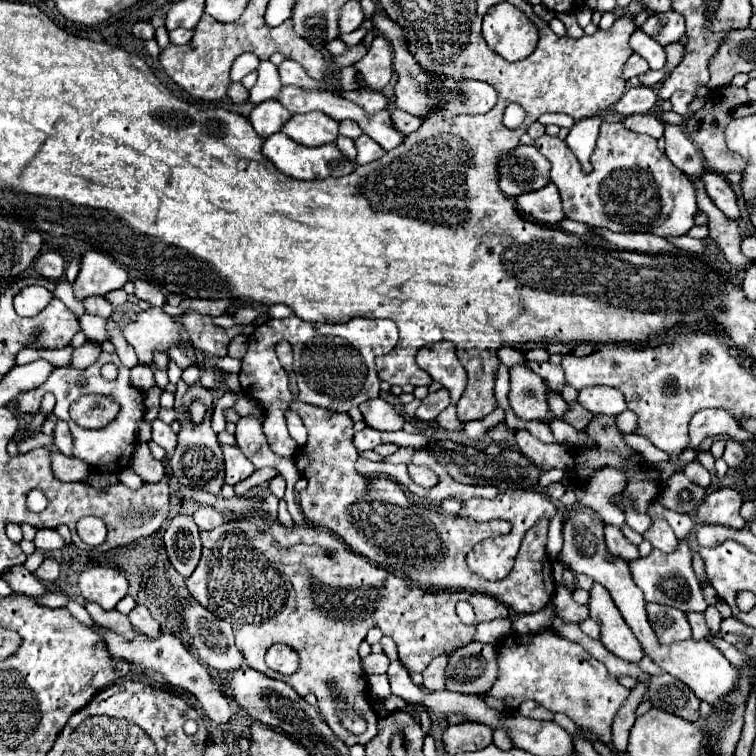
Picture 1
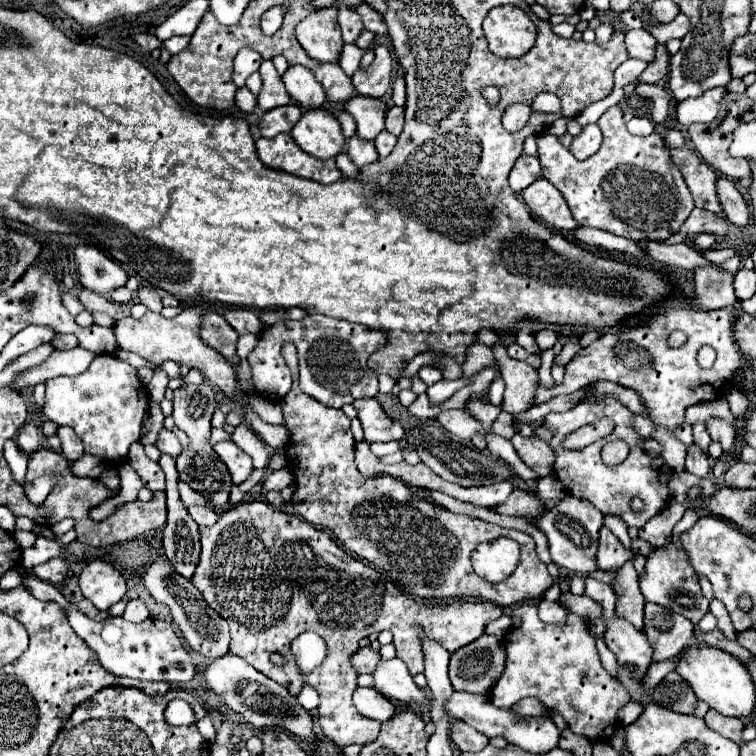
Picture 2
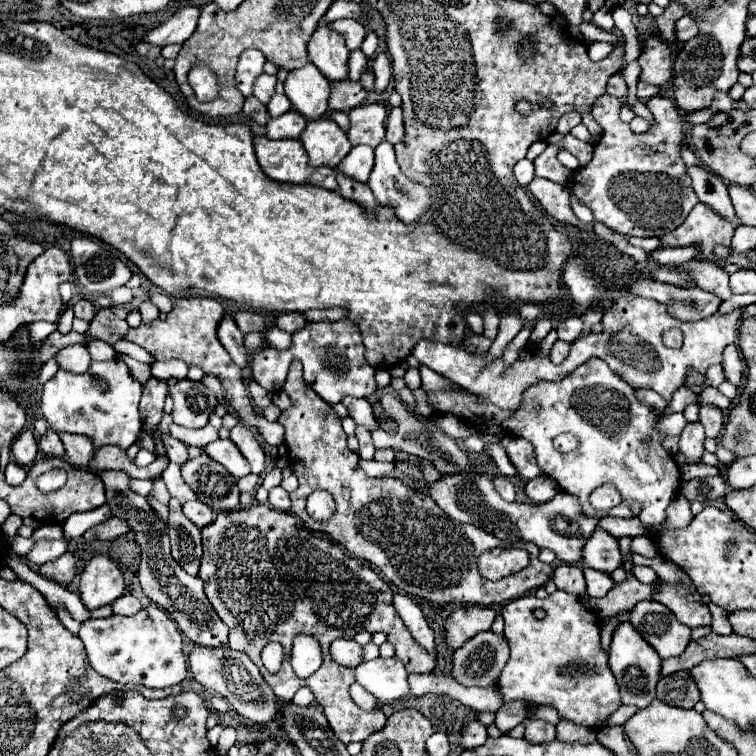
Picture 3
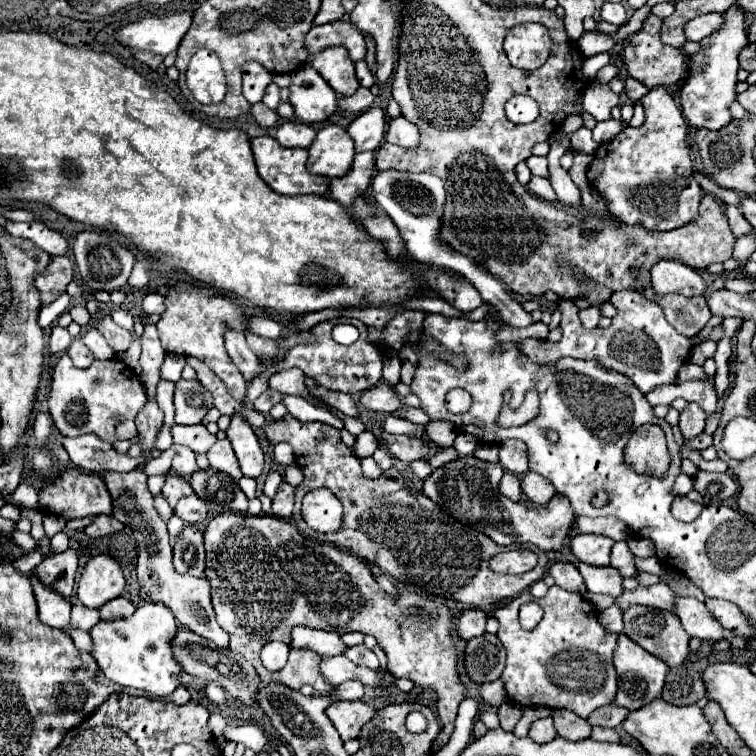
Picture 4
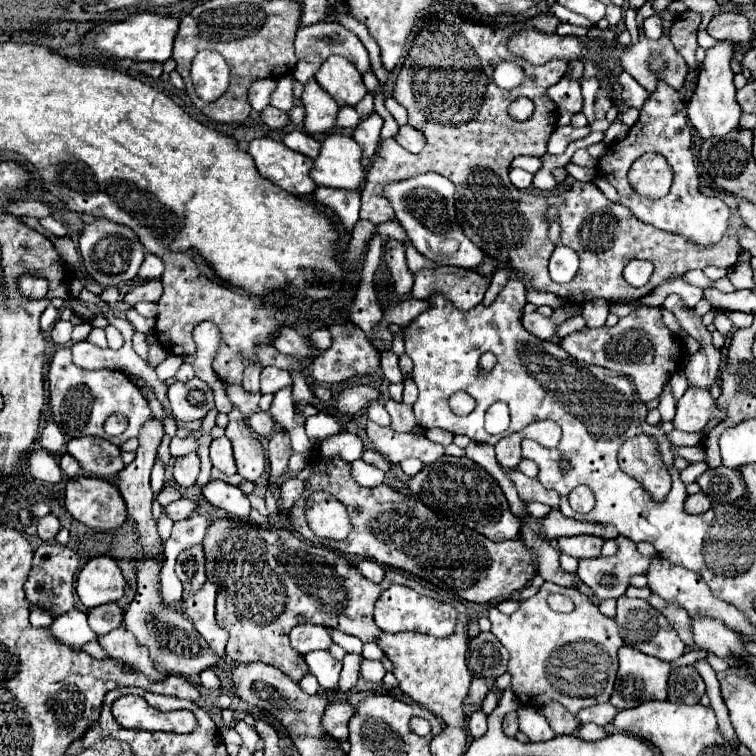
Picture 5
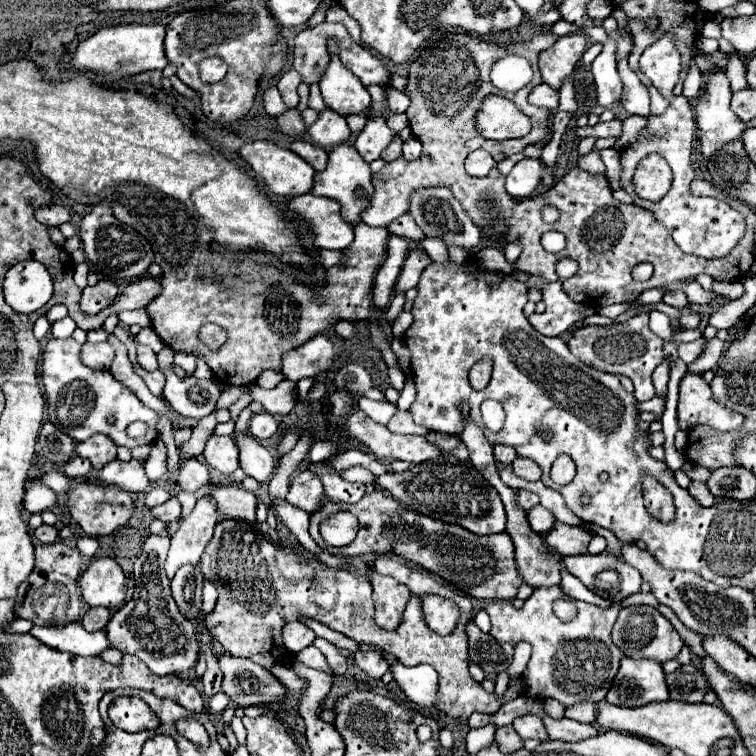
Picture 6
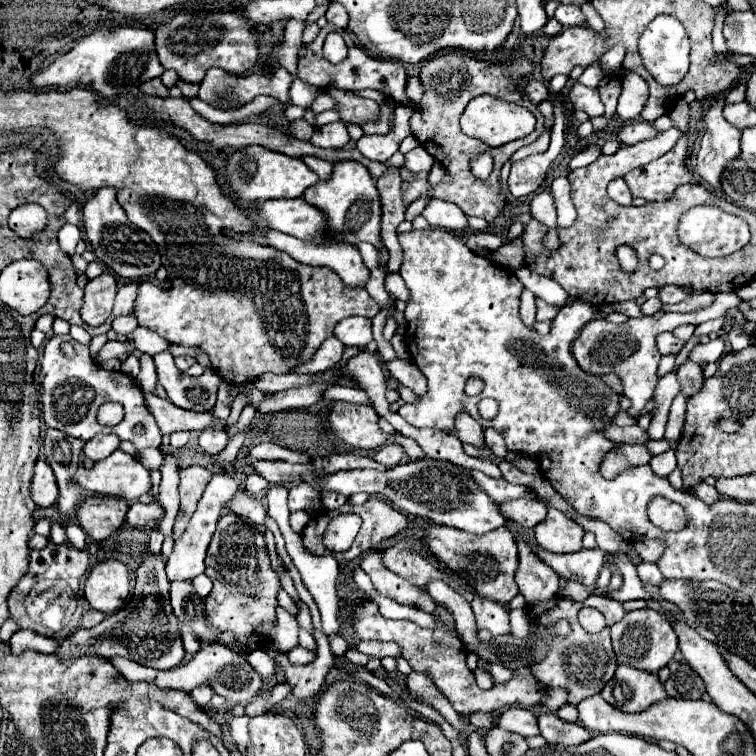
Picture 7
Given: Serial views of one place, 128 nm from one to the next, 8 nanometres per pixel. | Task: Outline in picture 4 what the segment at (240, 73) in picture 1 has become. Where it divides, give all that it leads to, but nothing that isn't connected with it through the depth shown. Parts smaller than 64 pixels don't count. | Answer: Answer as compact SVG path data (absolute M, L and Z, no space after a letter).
M248 62L244 66L244 84L242 84L242 90L244 90L244 98L250 102L250 104L258 104L262 102L262 96L264 96L264 90L266 86L272 82L272 74L270 72L264 72L260 68L260 64L254 64L254 62Z

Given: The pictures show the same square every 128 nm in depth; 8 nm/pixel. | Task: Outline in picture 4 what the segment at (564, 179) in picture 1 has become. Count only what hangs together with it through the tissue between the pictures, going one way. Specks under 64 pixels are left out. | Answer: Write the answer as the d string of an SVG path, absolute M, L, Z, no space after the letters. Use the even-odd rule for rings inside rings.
M592 82L582 94L582 106L596 120L610 120L610 110L620 104L620 97L614 94L608 84ZM656 86L644 96L644 110L646 122L640 128L624 128L618 136L596 150L588 168L588 180L608 198L606 206L618 220L624 220L626 224L640 224L648 230L674 230L700 216L700 184L694 178L690 148L686 142L686 120L680 106L664 86Z

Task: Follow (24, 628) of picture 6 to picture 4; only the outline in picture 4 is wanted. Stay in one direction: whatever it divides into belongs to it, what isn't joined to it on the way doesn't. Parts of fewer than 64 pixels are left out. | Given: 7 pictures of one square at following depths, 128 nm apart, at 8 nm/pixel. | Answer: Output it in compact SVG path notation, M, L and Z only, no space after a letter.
M32 578L32 586L34 586L36 604L38 604L38 618L46 626L66 628L68 626L68 612L70 612L72 604L66 602L60 594L48 592L46 588L42 588L42 584L36 578Z

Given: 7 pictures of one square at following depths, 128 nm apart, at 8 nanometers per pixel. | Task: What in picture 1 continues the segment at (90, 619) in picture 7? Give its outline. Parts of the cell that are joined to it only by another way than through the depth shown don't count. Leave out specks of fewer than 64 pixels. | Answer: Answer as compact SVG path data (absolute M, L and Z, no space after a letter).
M136 604L136 606L134 606L134 610L128 614L128 618L130 618L132 626L134 626L136 630L144 632L144 634L156 636L156 632L160 632L158 622L156 622L156 620L150 616L150 612L148 612L148 608L146 608L146 606Z

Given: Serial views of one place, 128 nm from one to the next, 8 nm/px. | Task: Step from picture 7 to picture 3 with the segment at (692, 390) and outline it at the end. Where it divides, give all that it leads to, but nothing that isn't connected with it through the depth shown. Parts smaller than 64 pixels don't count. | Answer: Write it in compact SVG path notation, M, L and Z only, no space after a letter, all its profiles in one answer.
M688 422L680 434L680 452L688 462L698 462L704 452L704 426L700 422Z

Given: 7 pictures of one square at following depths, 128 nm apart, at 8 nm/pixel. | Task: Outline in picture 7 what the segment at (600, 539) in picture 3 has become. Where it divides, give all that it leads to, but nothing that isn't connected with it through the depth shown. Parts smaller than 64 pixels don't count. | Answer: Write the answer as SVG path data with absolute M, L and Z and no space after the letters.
M548 508L546 518L534 528L536 542L544 550L556 552L556 554L580 550L582 536L584 536L584 530L572 518L568 518L568 514L556 508Z

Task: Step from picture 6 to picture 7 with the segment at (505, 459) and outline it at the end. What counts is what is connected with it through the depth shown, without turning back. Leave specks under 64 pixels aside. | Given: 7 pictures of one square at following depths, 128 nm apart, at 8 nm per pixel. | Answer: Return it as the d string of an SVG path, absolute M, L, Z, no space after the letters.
M486 428L484 430L484 440L486 440L486 444L492 448L492 452L502 460L504 456L506 456L506 444L504 444L504 438L500 436L500 432L496 432L496 430L492 430L492 428Z

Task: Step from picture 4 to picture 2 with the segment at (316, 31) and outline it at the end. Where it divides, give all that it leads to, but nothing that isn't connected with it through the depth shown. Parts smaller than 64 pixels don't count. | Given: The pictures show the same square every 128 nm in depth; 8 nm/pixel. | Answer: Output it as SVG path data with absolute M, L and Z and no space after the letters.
M348 6L338 8L338 24L342 28L344 42L350 42L350 44L356 42L356 38L364 30L364 26L360 24L360 16L356 12L352 12Z

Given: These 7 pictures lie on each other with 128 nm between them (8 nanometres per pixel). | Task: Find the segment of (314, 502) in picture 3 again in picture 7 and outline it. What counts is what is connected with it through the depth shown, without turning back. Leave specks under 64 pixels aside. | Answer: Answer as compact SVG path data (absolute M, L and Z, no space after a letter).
M340 514L328 524L323 544L332 552L344 552L354 542L362 519L356 514Z

